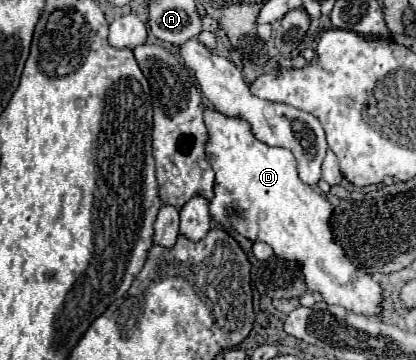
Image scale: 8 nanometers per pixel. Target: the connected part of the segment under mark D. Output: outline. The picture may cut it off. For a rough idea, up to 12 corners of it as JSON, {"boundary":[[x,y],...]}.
{"boundary":[[204,110],[210,216],[296,262],[326,304],[380,316],[292,152]]}

